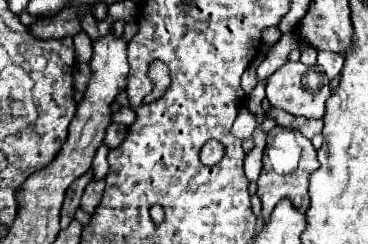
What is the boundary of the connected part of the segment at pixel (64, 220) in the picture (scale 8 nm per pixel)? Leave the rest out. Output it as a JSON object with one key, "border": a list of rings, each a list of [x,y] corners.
{"border":[[[89,168],[77,182],[73,182],[65,194],[65,202],[63,202],[63,210],[61,210],[61,228],[67,228],[69,222],[75,218],[75,212],[79,208],[79,200],[81,194],[85,190],[85,186],[91,182],[93,178],[93,168]]]}

